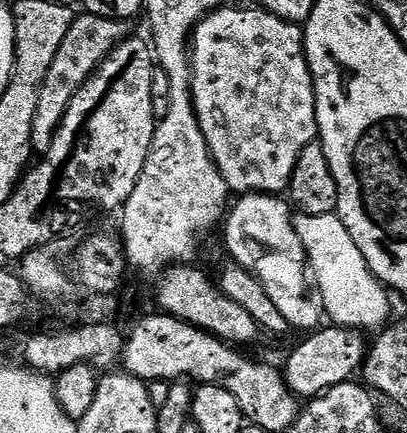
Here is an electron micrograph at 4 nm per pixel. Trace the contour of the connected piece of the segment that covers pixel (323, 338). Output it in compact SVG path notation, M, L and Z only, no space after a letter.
M327 324L304 338L307 339L288 356L285 365L287 387L300 400L317 398L326 390L337 388L337 384L352 381L360 373L369 353L369 342L363 339L366 337L360 331L349 330L346 326Z

